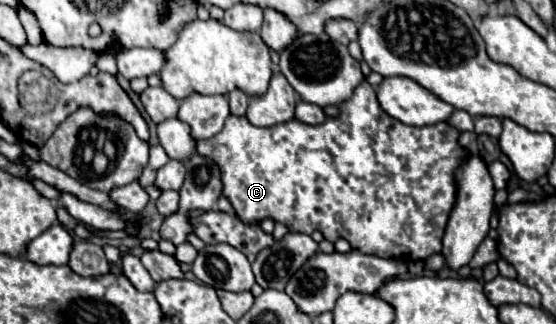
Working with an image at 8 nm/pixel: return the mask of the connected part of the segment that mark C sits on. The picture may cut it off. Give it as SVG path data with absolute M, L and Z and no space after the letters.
M362 81L354 95L340 105L340 115L326 117L322 125L306 125L298 119L292 119L288 123L280 123L274 127L254 127L246 117L234 117L230 115L224 123L224 129L214 135L212 139L198 141L196 153L208 159L214 159L218 163L218 169L222 171L222 195L232 203L236 215L242 219L242 223L260 223L264 219L272 219L276 223L282 223L288 227L288 231L298 231L304 235L312 235L314 231L320 231L324 239L330 243L336 243L338 239L346 239L352 249L362 251L364 255L378 255L378 257L394 257L394 259L412 259L412 261L424 261L430 255L438 253L442 249L442 235L446 229L448 213L456 199L456 183L454 183L454 169L462 163L466 151L458 145L458 131L448 123L434 123L430 127L410 127L404 123L398 123L390 115L386 115L376 99L376 91L368 81Z

